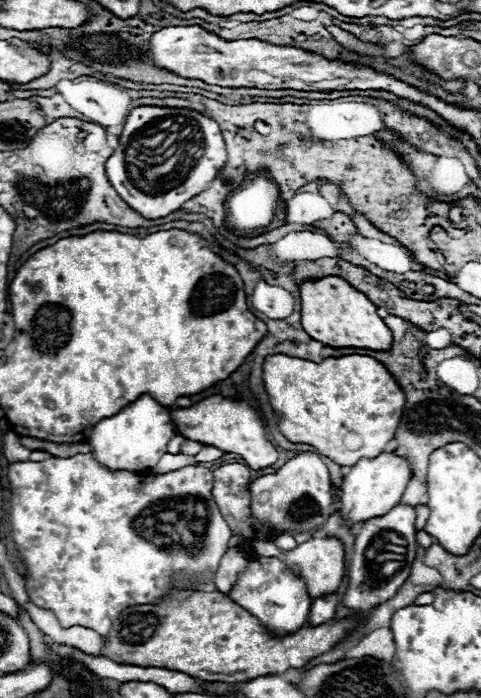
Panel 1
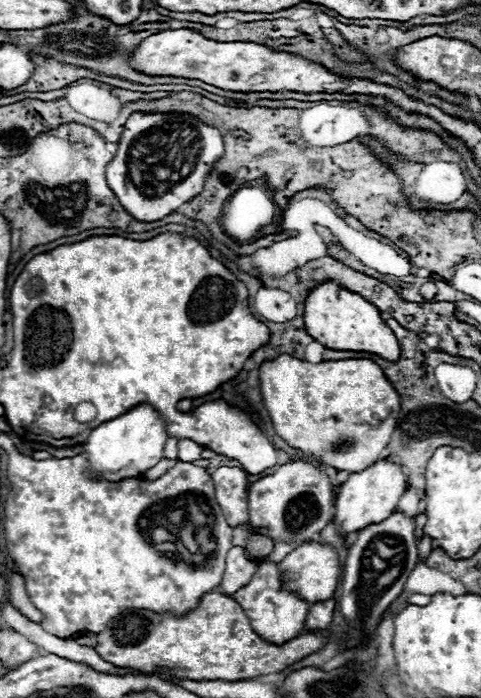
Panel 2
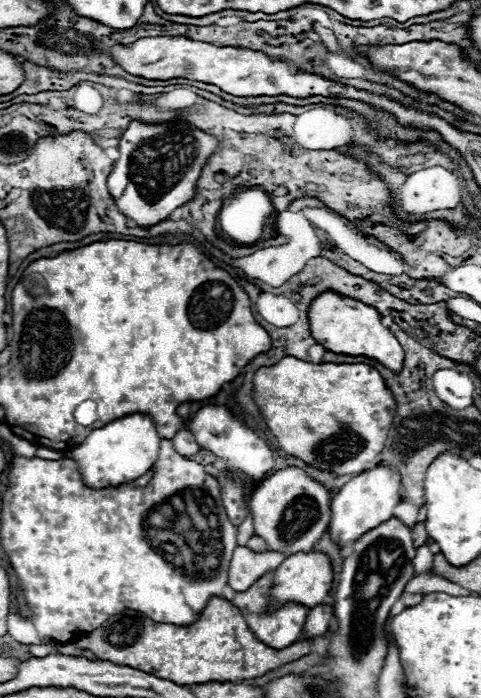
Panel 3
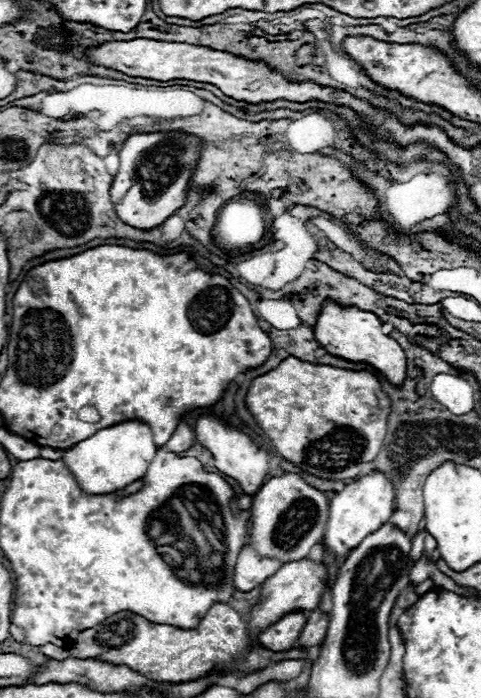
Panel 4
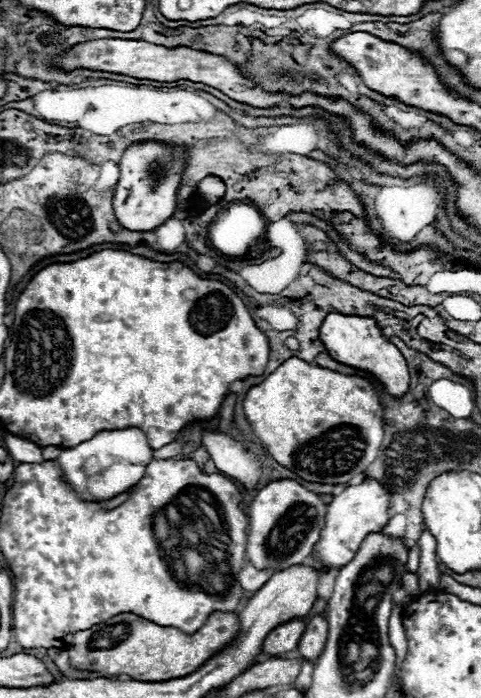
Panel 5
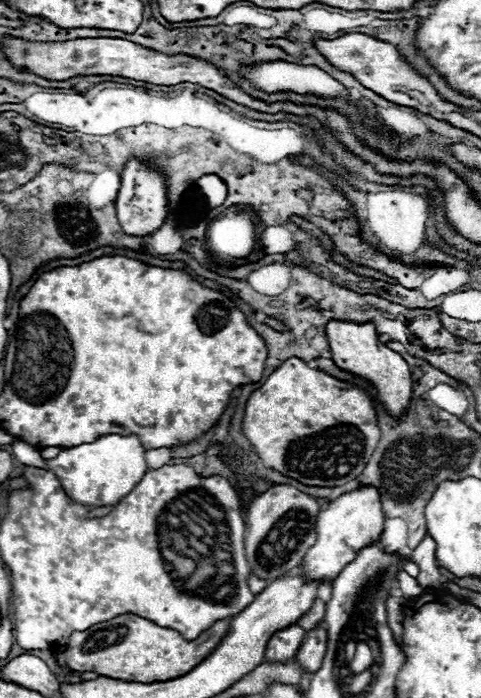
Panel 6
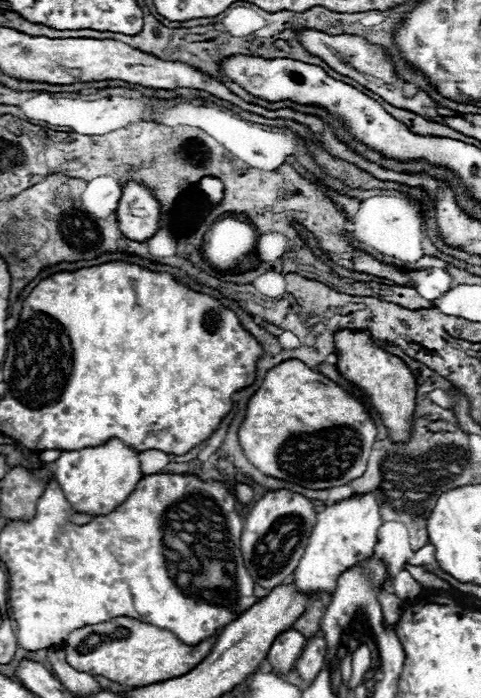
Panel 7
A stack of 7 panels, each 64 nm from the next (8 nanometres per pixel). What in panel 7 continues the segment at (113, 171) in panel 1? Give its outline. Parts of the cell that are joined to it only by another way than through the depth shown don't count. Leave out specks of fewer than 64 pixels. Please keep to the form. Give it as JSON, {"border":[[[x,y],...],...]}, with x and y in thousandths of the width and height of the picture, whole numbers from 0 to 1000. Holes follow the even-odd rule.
{"border":[[[270,261],[254,272],[241,315],[249,332],[262,341],[279,347],[299,347],[316,341],[333,327],[333,289],[308,275],[308,269]]]}

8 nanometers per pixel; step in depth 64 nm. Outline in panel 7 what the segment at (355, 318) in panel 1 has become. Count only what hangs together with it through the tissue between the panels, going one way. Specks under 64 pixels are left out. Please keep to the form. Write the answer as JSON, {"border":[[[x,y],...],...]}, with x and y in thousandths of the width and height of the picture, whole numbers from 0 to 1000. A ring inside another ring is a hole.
{"border":[[[711,473],[694,481],[699,507],[703,507],[703,530],[707,536],[732,547],[761,579],[786,590],[794,607],[807,613],[807,625],[815,633],[848,633],[857,622],[857,599],[865,587],[865,544],[852,527],[827,513],[794,499],[769,484],[769,476],[723,476]]]}

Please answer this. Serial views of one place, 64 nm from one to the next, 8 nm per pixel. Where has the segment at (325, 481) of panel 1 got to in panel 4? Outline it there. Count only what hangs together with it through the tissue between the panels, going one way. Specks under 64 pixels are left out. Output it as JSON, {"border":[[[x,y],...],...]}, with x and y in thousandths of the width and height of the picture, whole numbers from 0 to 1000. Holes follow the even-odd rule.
{"border":[[[586,679],[549,691],[528,708],[520,739],[520,782],[541,799],[574,799],[595,808],[636,799],[644,785],[669,774],[682,748],[682,716],[674,705],[640,696],[620,679]]]}

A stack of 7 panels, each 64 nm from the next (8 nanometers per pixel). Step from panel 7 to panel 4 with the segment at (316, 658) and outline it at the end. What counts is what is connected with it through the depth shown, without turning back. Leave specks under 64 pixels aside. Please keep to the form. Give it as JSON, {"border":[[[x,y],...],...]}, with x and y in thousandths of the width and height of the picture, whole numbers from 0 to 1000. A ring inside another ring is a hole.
{"border":[[[665,871],[649,874],[640,883],[640,891],[636,891],[636,897],[620,914],[620,926],[636,928],[636,931],[649,926],[665,926],[678,914],[682,891],[686,891],[686,883],[678,877],[669,877]]]}

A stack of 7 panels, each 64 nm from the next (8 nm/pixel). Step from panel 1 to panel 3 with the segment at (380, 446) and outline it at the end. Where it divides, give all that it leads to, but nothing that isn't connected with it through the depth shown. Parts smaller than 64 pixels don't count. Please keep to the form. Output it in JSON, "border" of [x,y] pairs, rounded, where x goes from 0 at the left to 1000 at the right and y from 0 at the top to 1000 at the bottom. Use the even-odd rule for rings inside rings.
{"border":[[[607,510],[532,533],[524,573],[595,650],[699,682],[748,679],[757,665],[794,648],[823,593],[823,573],[782,527],[644,521]]]}

